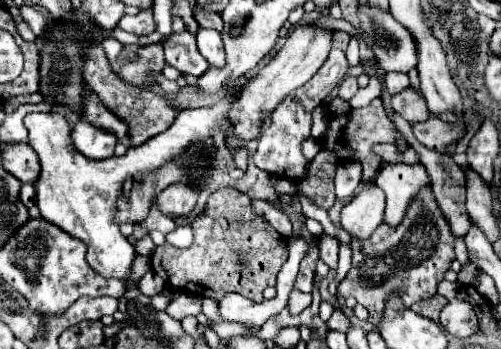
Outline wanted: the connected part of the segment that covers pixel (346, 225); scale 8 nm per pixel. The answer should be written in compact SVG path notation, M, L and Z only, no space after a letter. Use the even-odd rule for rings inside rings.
M372 182L364 184L352 202L342 208L342 228L358 238L368 238L382 224L384 206L386 196L382 190Z

